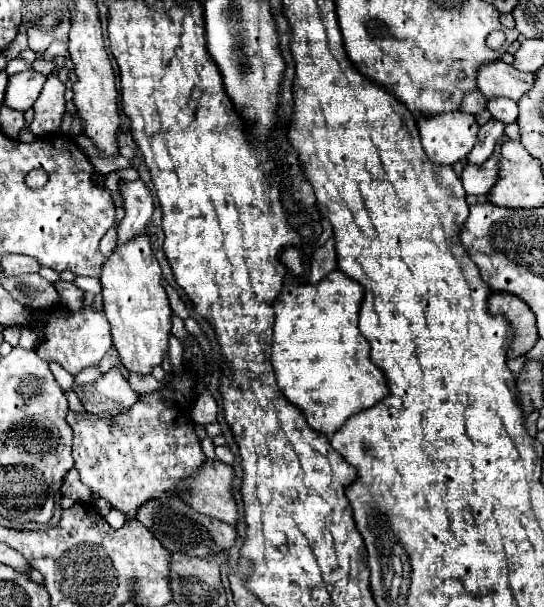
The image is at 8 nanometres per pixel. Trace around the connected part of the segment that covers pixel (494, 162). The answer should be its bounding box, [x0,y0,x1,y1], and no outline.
[462,150,498,194]

